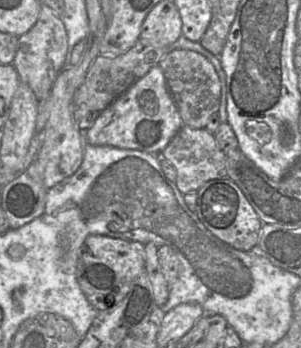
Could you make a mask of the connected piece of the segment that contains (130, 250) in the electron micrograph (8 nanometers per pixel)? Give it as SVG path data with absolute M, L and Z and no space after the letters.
M89 235L78 260L77 280L90 304L99 311L105 311L114 308L124 299L143 271L145 245L142 243L105 235Z

